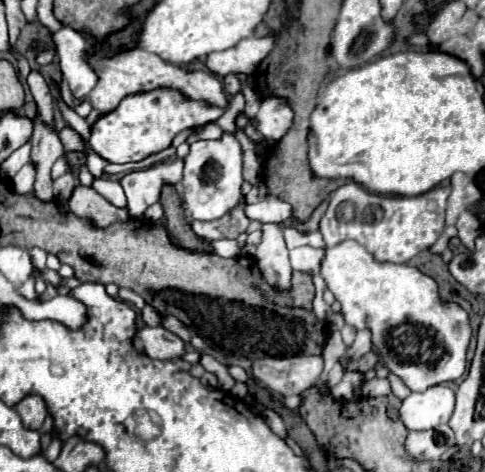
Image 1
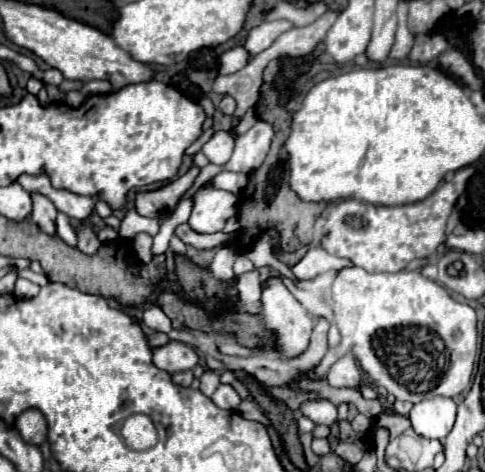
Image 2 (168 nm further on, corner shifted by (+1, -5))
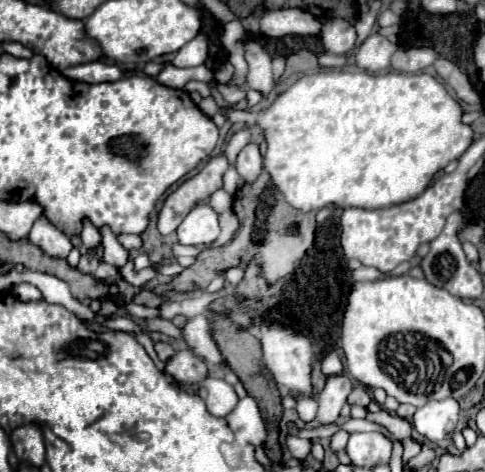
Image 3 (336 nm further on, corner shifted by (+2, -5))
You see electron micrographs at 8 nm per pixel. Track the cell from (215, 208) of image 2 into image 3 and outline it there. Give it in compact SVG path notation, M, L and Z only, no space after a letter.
M209 205L195 207L183 223L177 227L177 241L181 245L205 245L217 239L219 221L217 213Z

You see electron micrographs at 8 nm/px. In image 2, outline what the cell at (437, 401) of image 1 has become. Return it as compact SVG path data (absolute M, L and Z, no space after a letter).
M434 397L416 403L410 411L412 429L428 439L444 439L456 419L456 403L448 397Z

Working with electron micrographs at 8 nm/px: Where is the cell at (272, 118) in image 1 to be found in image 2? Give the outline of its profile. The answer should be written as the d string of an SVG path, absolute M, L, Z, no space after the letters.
M258 119L250 131L246 131L236 139L234 153L230 161L224 163L224 171L250 173L258 169L268 155L272 139L274 139L274 127L268 121Z

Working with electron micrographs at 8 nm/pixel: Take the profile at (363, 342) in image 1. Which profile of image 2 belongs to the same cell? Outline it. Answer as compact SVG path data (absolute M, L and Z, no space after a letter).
M352 353L338 359L328 371L330 387L356 387L360 383L360 377L362 377L362 371Z

